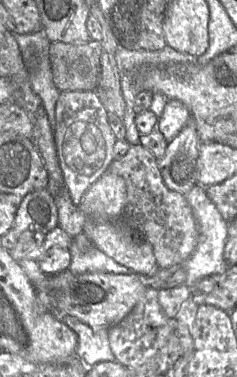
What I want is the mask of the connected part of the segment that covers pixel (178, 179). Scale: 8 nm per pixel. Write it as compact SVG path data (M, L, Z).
M190 114L185 127L167 144L164 156L157 159L163 181L170 190L185 195L198 185L200 144Z

